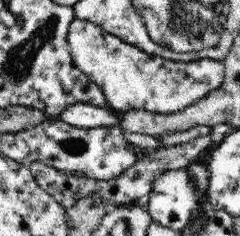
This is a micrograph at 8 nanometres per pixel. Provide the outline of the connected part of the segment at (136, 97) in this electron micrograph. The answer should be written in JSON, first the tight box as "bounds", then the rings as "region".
{"bounds":[66,20,224,114],"region":[[[73,20],[68,26],[66,39],[73,64],[91,82],[102,88],[109,107],[116,112],[145,110],[175,114],[195,105],[207,93],[219,89],[224,81],[223,61],[195,59],[191,62],[177,62],[153,56],[87,20]]]}

